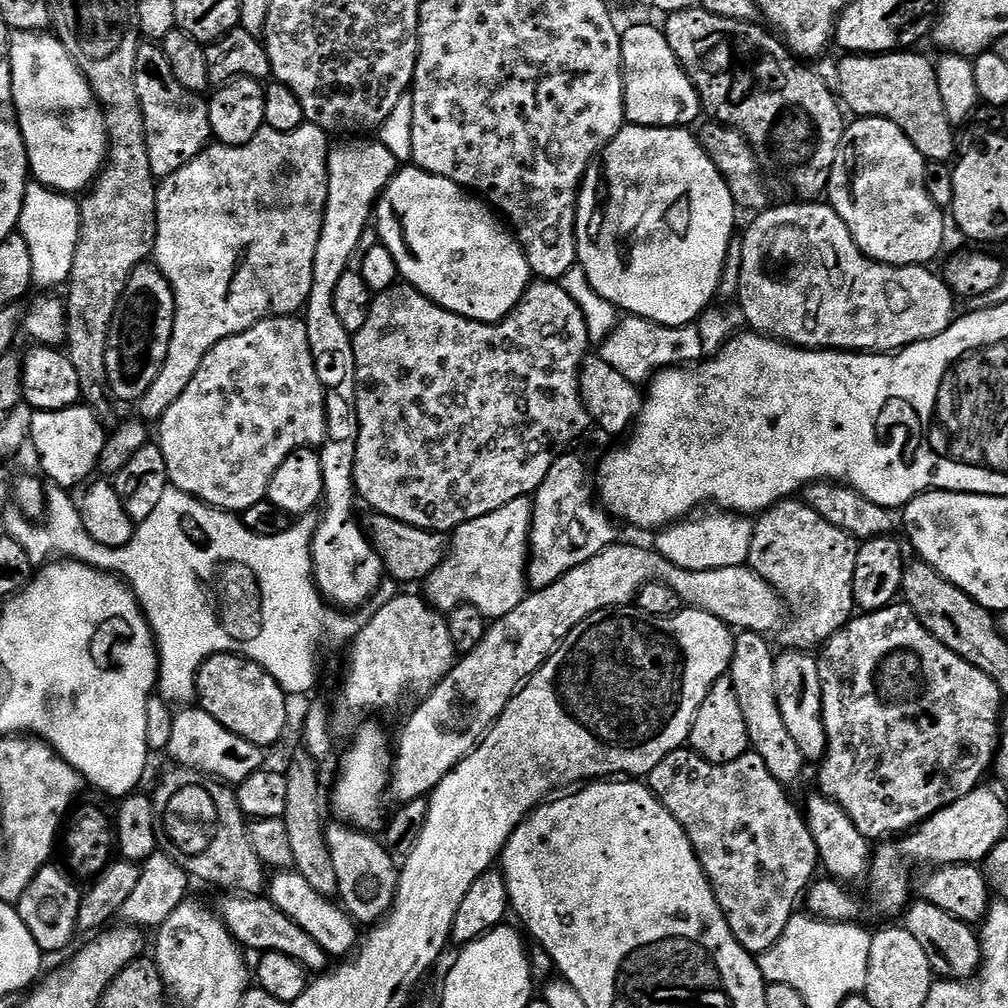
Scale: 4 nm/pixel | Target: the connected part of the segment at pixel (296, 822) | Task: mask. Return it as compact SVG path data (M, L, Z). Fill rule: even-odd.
M307 754L296 756L292 765L286 768L286 810L282 819L286 822L286 831L290 838L290 847L294 854L292 868L318 890L318 894L332 898L338 893L338 874L334 874L334 858L330 858L330 846L326 842L326 796L320 793L320 776L316 773L317 761Z

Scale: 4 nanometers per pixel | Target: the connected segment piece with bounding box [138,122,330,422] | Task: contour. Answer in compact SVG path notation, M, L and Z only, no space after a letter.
M305 122L298 126L298 130L279 132L267 126L261 128L260 133L248 144L229 148L227 144L213 143L196 155L182 170L163 177L156 190L156 217L158 218L158 234L156 235L156 250L154 253L155 267L167 278L176 299L176 313L174 314L174 330L170 334L170 350L166 350L166 362L150 385L150 390L142 394L138 402L139 419L145 422L158 422L178 402L178 397L186 386L190 386L190 378L198 374L198 366L202 366L202 358L218 342L231 336L242 334L254 327L259 320L266 320L269 316L291 316L299 313L308 303L310 286L314 282L314 250L318 250L318 238L322 234L324 225L324 207L328 201L328 149L329 137L316 124Z

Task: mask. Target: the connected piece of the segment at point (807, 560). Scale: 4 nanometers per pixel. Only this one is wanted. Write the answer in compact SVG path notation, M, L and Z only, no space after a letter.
M781 502L759 513L752 525L747 567L780 595L787 611L788 608L792 611L792 621L789 624L787 621L778 632L785 649L819 649L853 619L852 583L857 547L855 536L838 530L838 526L830 526L822 514L814 514L803 502Z

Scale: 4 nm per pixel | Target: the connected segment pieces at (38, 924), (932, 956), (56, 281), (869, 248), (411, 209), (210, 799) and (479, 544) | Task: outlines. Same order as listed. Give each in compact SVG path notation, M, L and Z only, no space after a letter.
M46 866L34 874L34 878L26 890L22 890L22 898L14 907L26 930L34 938L41 953L60 952L75 936L78 936L78 910L80 909L81 889L76 889L77 881L67 871Z
M922 898L917 899L917 904L916 901L909 903L902 916L902 924L926 950L930 966L937 977L968 980L979 973L982 949L979 935L974 931L973 925L964 924L954 918L954 914L946 914L946 910L938 910L938 906Z
M29 183L22 202L18 234L26 246L30 246L33 285L40 290L56 290L59 284L60 287L67 285L74 266L74 254L80 245L79 203L71 195Z
M866 116L853 121L845 127L844 137L838 146L838 158L834 158L826 189L827 203L840 215L842 222L846 222L854 242L871 260L892 264L896 268L931 265L931 260L944 248L945 213L934 206L934 202L930 202L930 194L926 194L923 154L898 126L894 126L894 122L886 118Z
M415 166L401 167L384 188L376 204L374 229L379 243L390 250L403 283L411 284L427 300L433 300L438 306L468 320L483 324L497 324L499 320L505 320L518 306L533 279L526 254L520 249L515 235L481 197Z
M172 766L157 782L151 798L159 851L178 862L189 877L225 888L228 894L258 896L265 891L266 869L250 846L246 817L231 787L203 772Z
M519 496L506 502L506 506L455 528L444 561L423 581L424 599L445 614L462 604L477 607L489 621L510 614L526 595L532 505L529 497Z

